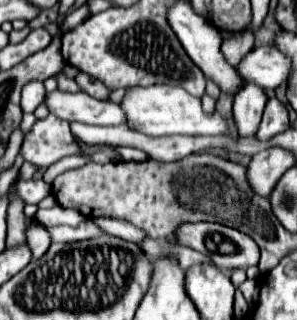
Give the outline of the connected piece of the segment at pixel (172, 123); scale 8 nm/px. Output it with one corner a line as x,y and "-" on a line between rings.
132,86
126,88
124,100
120,102
126,114
126,126
134,128
136,132
148,136
170,136
170,134
184,134
184,136
218,136
222,134
228,124
218,114
212,112
210,116
204,114
200,98
186,94
182,88
172,86

